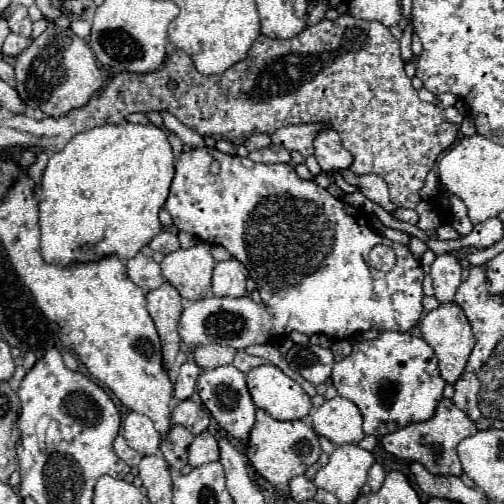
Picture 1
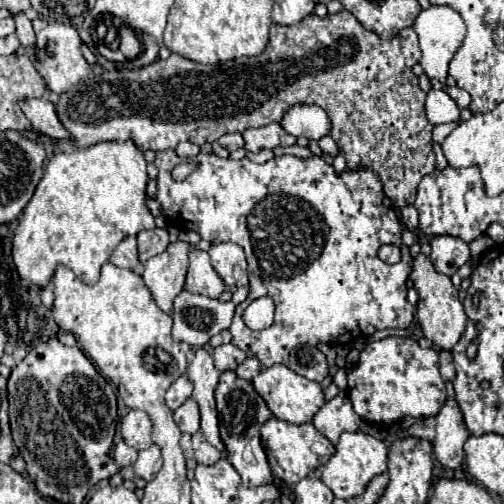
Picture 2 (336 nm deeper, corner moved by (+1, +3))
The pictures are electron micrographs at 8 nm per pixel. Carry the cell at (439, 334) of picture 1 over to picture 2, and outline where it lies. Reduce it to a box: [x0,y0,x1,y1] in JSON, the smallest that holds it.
[411,253,467,351]

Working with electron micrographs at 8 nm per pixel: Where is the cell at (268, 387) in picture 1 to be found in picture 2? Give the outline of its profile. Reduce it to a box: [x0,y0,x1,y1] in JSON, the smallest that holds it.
[253,365,325,423]

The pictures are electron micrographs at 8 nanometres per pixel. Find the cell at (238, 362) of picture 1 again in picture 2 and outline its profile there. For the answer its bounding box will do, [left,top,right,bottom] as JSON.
[235,357,263,381]

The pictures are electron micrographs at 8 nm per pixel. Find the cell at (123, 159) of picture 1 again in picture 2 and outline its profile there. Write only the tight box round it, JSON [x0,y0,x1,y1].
[13,141,155,287]

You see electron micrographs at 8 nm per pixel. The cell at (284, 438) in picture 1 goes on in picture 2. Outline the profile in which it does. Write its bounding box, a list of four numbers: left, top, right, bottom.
[261,417,335,485]

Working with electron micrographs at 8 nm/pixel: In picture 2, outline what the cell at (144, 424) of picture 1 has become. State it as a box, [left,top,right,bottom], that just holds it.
[121,411,153,449]

